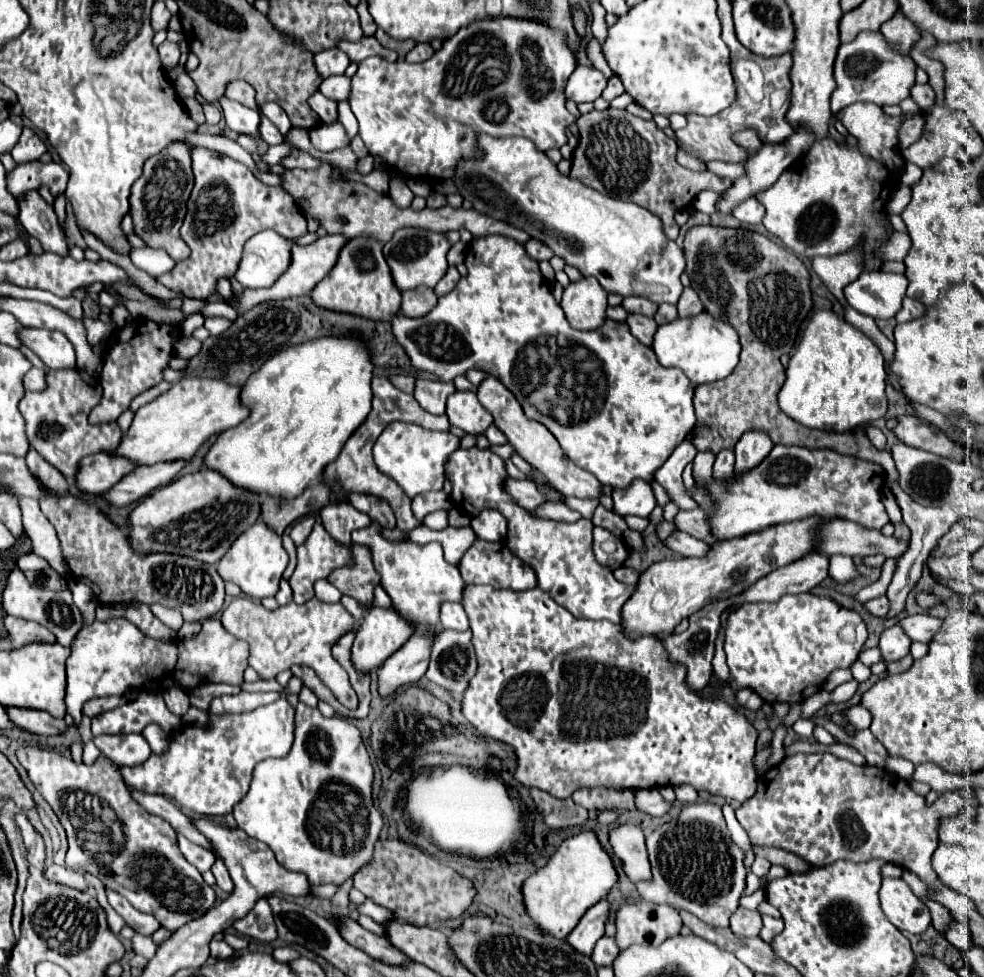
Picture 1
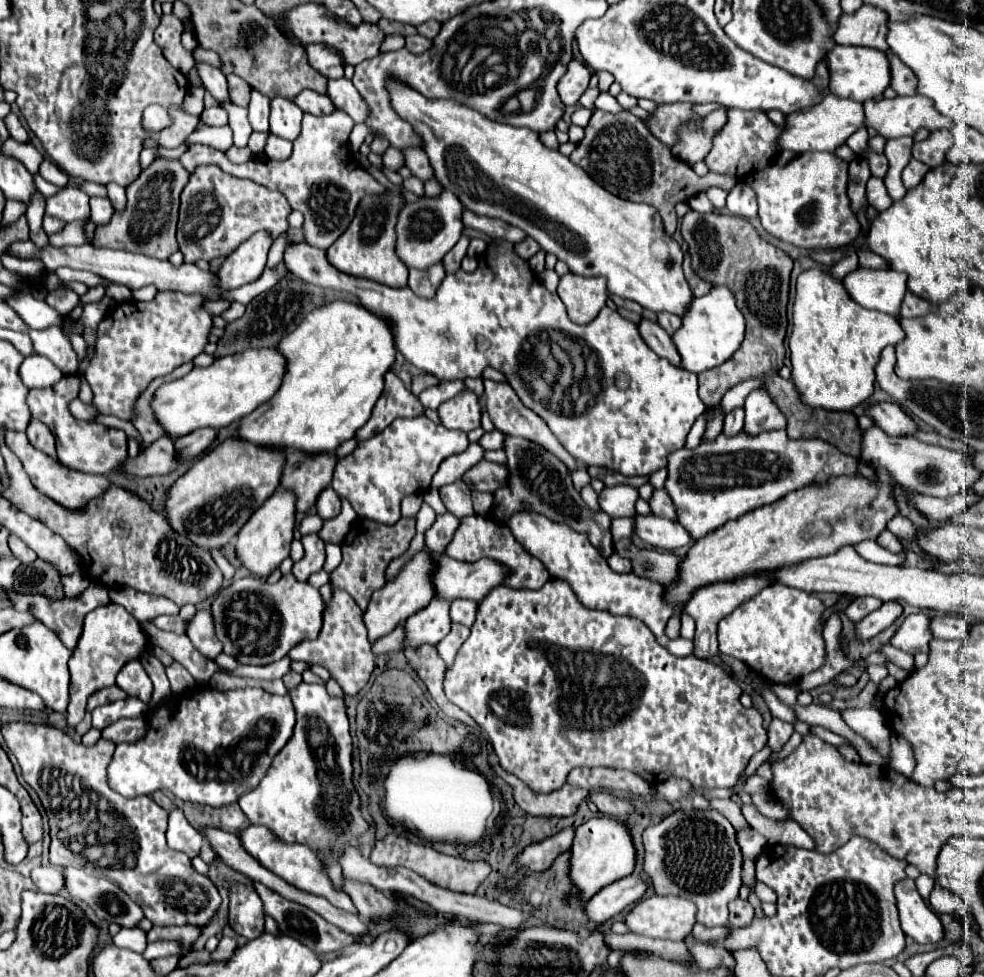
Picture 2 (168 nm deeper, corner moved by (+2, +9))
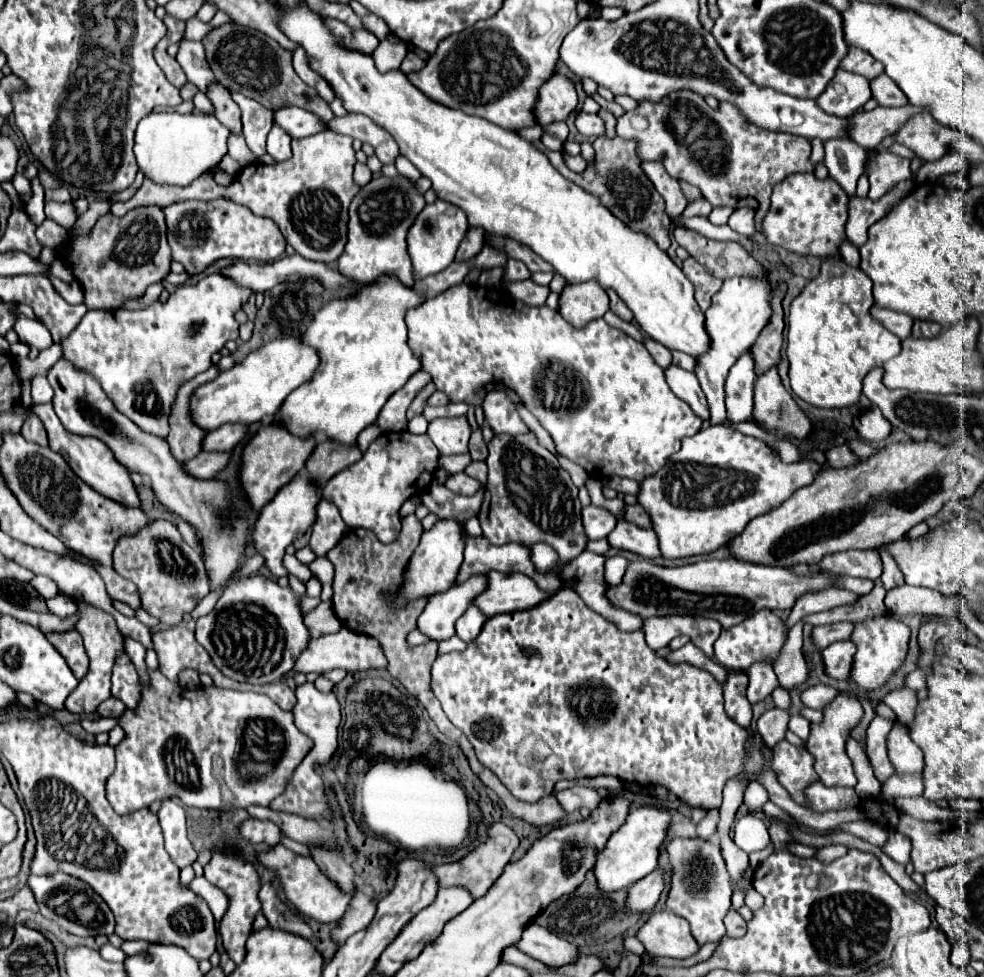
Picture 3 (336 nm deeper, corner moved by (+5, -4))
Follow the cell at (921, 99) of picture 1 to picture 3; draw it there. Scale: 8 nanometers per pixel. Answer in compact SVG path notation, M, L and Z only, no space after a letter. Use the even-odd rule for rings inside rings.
M885 74L877 76L877 80L871 82L871 94L879 106L901 106L907 102L905 94Z

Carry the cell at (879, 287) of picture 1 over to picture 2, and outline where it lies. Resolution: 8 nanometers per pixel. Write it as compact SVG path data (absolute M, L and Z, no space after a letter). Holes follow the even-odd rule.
M858 267L842 279L848 295L866 309L898 315L906 293L906 275L894 269Z

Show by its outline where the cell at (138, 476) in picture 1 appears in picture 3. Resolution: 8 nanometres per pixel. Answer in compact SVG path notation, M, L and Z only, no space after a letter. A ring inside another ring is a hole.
M223 424L217 430L211 430L207 434L207 438L203 440L203 450L233 450L239 442L243 442L249 434L249 426L247 424Z

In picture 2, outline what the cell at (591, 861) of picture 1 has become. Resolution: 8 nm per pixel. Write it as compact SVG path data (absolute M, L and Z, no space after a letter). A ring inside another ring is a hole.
M594 817L576 827L576 835L570 847L570 871L568 877L578 889L580 901L594 897L602 887L628 877L634 869L634 847L628 829L612 817Z

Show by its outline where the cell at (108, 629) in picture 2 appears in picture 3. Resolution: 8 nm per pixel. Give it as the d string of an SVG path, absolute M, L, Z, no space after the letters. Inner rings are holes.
M77 600L77 608L79 608L79 620L75 624L75 630L81 634L85 642L85 650L89 654L91 664L89 664L89 676L85 676L85 680L79 682L79 686L67 698L65 706L71 712L95 712L101 702L111 698L111 688L109 688L111 668L115 664L117 654L123 652L123 634L119 632L113 616L109 616L105 610L95 608L83 600Z

